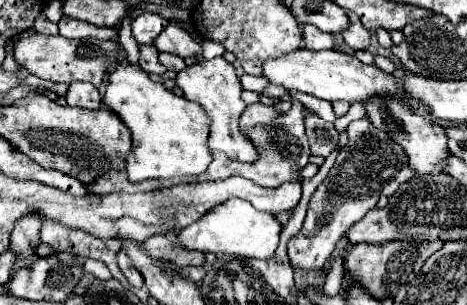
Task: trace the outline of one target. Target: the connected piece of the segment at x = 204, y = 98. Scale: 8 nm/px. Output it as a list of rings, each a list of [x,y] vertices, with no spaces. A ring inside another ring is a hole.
[[[214,57],[210,61],[202,59],[200,63],[194,63],[186,69],[182,69],[176,75],[176,83],[184,91],[184,97],[188,101],[200,103],[204,107],[204,111],[208,113],[208,117],[210,117],[208,149],[210,151],[222,151],[224,155],[228,155],[230,159],[236,159],[236,161],[256,161],[258,159],[256,147],[238,127],[238,119],[240,119],[242,111],[246,109],[246,103],[240,99],[242,87],[236,77],[236,71],[224,57]]]

